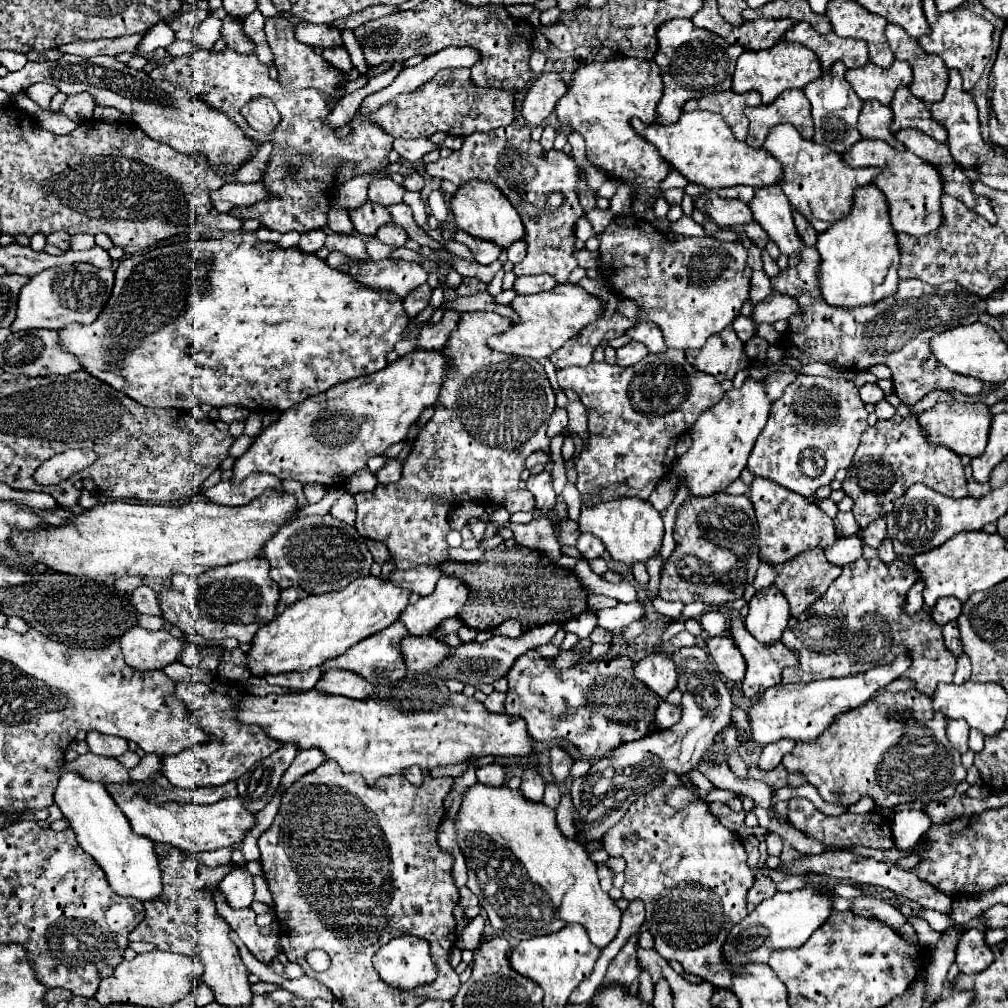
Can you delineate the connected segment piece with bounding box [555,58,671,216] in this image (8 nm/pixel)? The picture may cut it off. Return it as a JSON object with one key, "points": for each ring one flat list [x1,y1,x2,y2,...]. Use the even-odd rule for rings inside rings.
{"points":[[615,58,615,60,609,60,609,62,583,64,579,70,575,70,573,76,571,76,571,84,569,84,567,94,557,102,557,108,555,108,557,118,567,122,573,130,577,130,585,138,587,160,591,164,609,172,607,174,609,178,637,188,635,198,631,202,631,210,637,216,645,214,653,206,655,198,649,194,649,190,659,190,661,182,667,178,671,168,667,168,667,164,663,164,663,160,659,160,659,152,655,152,655,148,651,148,651,144,647,144,647,140,643,140,641,136,637,136,635,130,631,130,631,118,641,118,643,122,657,122,657,110,655,108,657,108,661,96,663,96,661,68,653,60]]}

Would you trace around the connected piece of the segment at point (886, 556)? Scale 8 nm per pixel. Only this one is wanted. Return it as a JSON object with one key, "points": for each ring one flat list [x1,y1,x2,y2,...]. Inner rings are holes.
{"points":[[889,538,883,540,883,544,877,548,877,554,879,554,879,558,881,558,883,562,887,562,887,564,897,558,895,552,893,552,893,546,891,546,891,540,889,540]]}

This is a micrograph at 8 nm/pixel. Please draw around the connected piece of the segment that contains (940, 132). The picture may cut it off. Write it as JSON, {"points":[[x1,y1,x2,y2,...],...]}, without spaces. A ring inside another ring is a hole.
{"points":[[907,86,895,92,891,110,895,114,891,132,899,132,903,128,917,128,927,136,935,138,937,142,947,142,947,130,937,120,931,120,931,112,927,110,927,104,915,98]]}

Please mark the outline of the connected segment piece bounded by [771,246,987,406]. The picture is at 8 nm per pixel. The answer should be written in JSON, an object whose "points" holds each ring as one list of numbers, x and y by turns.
{"points":[[809,246,801,252,801,262,793,268,781,270,777,276,771,278,773,290,779,294,791,294,797,304,803,308,803,314,795,314,789,318,789,328,779,342,785,350,785,354,801,360,801,364,809,362,837,362,839,366,845,366,849,370,867,370,873,364,885,364,893,372,893,384,895,384,895,394,905,402,907,406,919,402,925,394,933,390,957,390,961,394,979,394,983,388,981,380,971,380,971,376,955,376,955,372,943,368,935,356,931,356,931,338,939,332,947,332,951,328,957,328,961,324,971,324,979,322,981,316,987,314,987,300,981,296,975,296,973,292,967,292,965,288,959,288,955,282,945,282,941,286,931,286,921,280,901,280,899,282,899,292,893,298,881,300,879,304,869,304,861,308,831,308,819,292,819,264,821,256,815,246]]}

